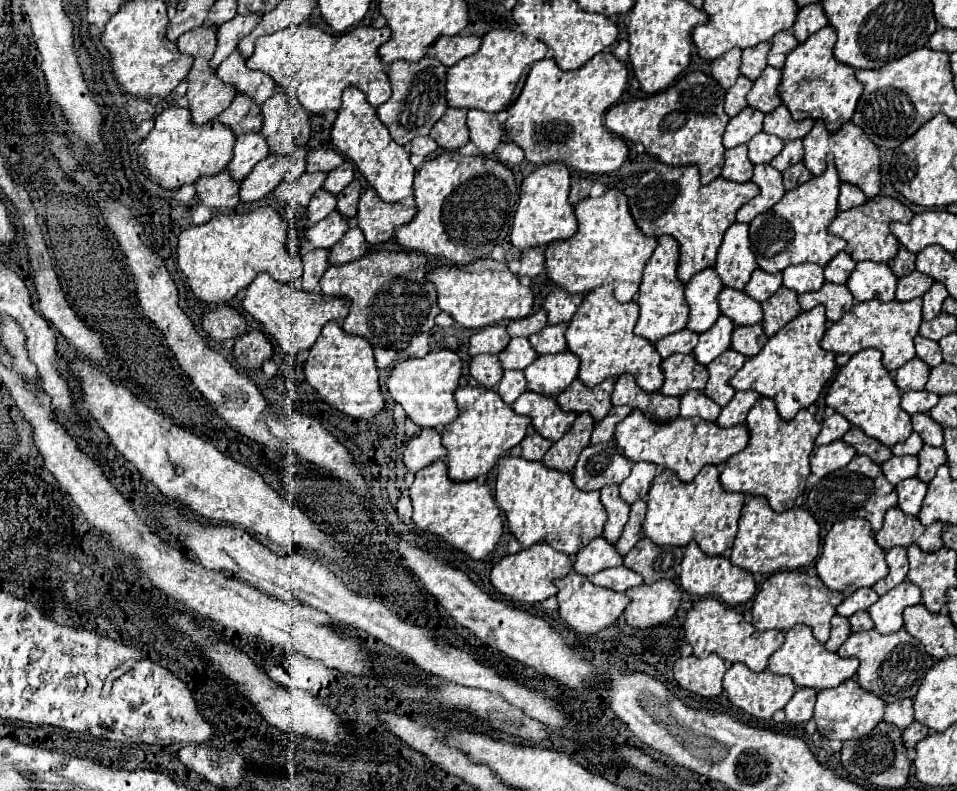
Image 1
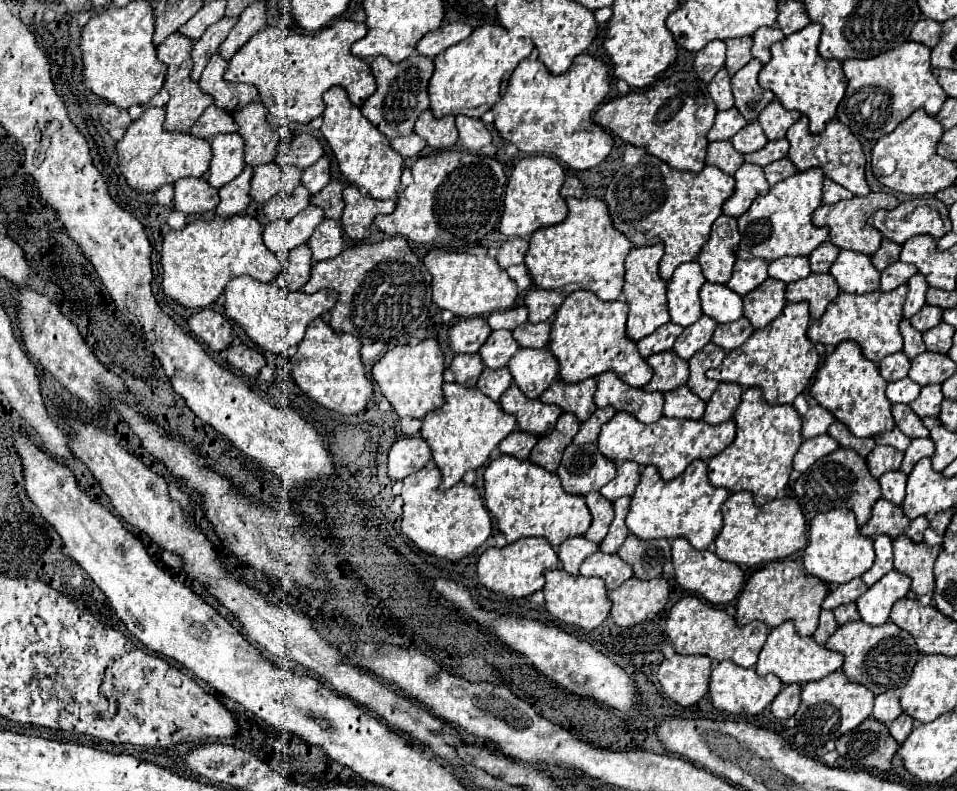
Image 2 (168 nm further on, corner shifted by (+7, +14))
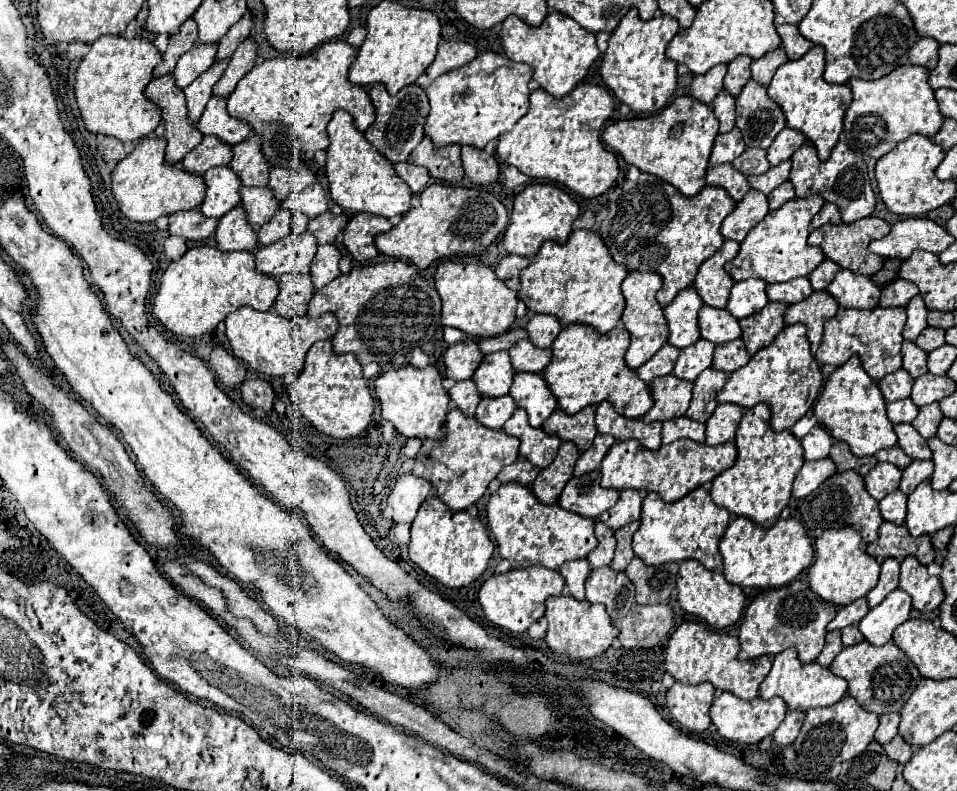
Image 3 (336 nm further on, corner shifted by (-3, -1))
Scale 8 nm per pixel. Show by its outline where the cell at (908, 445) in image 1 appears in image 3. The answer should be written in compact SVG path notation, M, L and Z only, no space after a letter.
M892 446L892 448L880 450L876 454L876 458L878 458L878 462L890 462L890 464L896 464L898 468L906 468L912 462L912 458L900 446Z

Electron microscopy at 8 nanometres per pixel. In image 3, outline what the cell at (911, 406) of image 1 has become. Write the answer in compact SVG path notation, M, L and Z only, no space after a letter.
M910 398L888 404L888 418L890 418L894 424L912 422L916 416L918 416L918 406L916 406Z

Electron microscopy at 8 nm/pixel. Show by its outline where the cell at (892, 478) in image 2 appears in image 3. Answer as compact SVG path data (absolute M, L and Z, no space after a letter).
M900 490L888 494L880 502L882 518L888 520L888 522L894 522L894 524L904 524L904 518L906 518L906 502L908 502L908 496L902 494Z

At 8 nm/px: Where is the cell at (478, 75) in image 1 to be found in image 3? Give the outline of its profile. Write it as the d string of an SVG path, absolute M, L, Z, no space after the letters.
M482 52L476 56L476 60L468 62L466 66L460 66L444 76L438 76L428 88L430 98L430 116L426 120L426 136L432 138L434 146L442 148L446 144L472 144L478 148L484 148L490 140L502 136L506 130L510 130L528 110L528 82L532 80L532 66L524 62L508 60L502 54L496 52Z

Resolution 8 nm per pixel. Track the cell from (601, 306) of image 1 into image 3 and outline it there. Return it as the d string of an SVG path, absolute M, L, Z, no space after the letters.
M586 324L566 326L558 334L558 338L554 340L554 344L552 344L552 362L546 366L546 370L542 374L544 380L548 382L552 394L558 398L558 406L568 414L576 414L588 404L600 404L602 400L610 400L620 414L624 414L628 418L634 418L634 416L642 418L652 408L654 400L652 400L650 386L644 384L644 380L640 380L636 370L626 366L624 354L628 350L628 344L630 344L630 334L624 326L616 326L612 332L606 332L606 334L600 334L594 328L588 328Z

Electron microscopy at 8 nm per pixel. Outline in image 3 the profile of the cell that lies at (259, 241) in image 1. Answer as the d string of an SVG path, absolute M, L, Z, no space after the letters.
M192 246L184 256L170 262L162 274L154 298L154 316L172 332L184 336L210 334L218 322L240 306L270 310L276 302L280 282L256 272L254 252L220 252L216 246Z

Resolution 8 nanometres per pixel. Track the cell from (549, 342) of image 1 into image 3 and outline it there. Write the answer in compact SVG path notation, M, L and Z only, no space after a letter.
M520 340L508 350L508 354L518 372L544 372L552 360L550 348L536 348L530 340Z

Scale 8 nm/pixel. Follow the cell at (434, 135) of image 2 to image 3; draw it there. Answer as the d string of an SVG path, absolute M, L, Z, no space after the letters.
M424 136L420 146L416 146L412 150L408 162L426 166L430 176L440 178L448 184L458 184L464 178L460 146L456 146L456 144L448 144L444 148L432 148L432 142L428 140L428 136Z

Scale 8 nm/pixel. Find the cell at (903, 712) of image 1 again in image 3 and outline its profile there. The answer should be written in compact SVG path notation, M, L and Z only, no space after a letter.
M884 714L880 716L880 726L876 730L874 740L880 744L888 744L896 734L898 734L898 724L900 724L900 714Z

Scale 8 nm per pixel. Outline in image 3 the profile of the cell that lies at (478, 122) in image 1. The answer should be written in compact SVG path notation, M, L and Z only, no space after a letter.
M462 146L462 164L472 184L488 186L498 180L498 172L500 172L498 160L494 158L494 154L486 152L484 148Z

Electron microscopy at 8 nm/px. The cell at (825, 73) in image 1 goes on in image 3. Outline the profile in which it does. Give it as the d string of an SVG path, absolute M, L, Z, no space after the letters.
M814 46L798 60L788 60L782 64L772 82L768 84L768 96L782 108L786 124L794 130L806 134L806 138L816 146L818 158L828 160L834 144L842 134L842 120L848 104L852 104L852 92L846 84L828 84L824 78L824 48Z

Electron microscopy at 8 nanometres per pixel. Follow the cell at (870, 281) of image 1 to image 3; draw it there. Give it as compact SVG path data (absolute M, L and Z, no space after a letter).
M840 270L836 274L832 284L828 286L828 292L838 300L842 308L870 310L876 308L880 300L880 286L874 284L872 278L848 270Z

